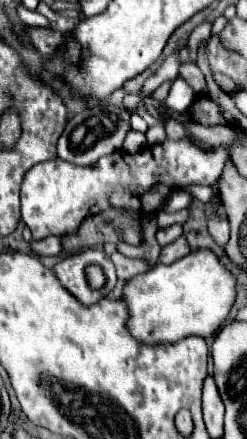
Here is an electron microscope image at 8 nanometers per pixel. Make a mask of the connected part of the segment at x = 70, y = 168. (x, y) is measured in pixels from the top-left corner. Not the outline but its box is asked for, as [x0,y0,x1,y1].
[21,141,231,239]

